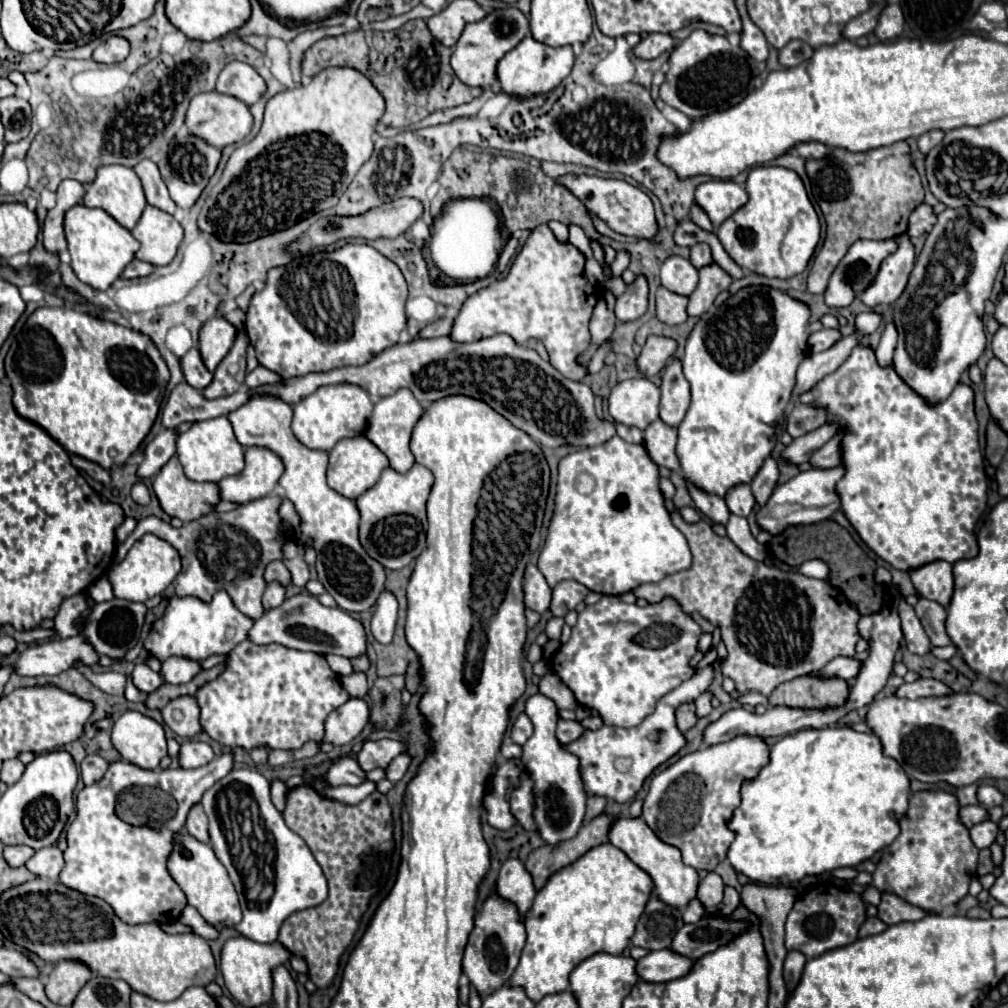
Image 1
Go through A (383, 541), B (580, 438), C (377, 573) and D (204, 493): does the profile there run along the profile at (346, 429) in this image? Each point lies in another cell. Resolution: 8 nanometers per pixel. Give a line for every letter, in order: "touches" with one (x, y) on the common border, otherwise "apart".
A: apart
B: touches (334, 384)
C: touches (299, 440)
D: apart

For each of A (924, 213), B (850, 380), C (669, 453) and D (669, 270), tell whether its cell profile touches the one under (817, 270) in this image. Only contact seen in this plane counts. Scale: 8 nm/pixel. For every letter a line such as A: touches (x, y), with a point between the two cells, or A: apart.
A: touches (910, 214)
B: apart
C: apart
D: apart

